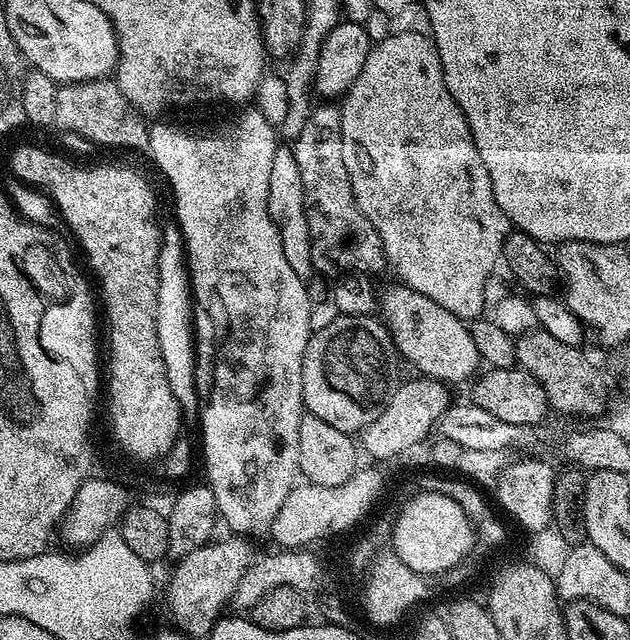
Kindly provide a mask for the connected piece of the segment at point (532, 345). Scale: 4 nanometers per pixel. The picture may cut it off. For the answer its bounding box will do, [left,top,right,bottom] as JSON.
[516,330,609,416]

